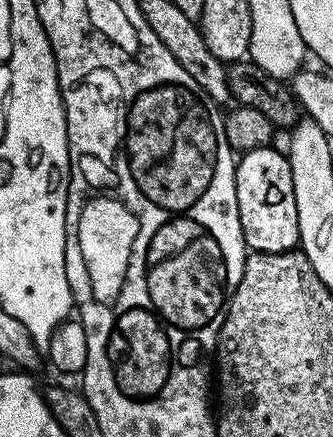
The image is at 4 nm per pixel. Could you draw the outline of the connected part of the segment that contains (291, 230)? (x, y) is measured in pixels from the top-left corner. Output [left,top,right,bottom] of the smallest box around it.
[235,145,299,254]

